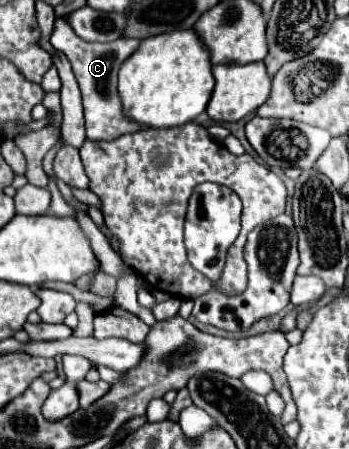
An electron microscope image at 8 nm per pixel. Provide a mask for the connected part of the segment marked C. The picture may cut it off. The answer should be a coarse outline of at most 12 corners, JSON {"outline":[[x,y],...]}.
{"outline":[[56,19],[50,43],[70,59],[88,139],[146,129],[124,115],[120,65],[140,41],[92,45]]}

